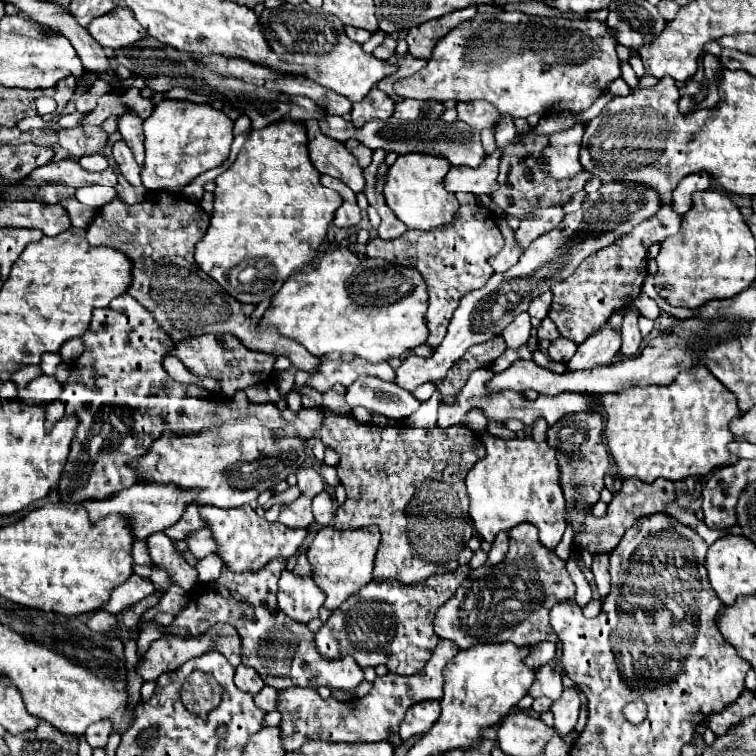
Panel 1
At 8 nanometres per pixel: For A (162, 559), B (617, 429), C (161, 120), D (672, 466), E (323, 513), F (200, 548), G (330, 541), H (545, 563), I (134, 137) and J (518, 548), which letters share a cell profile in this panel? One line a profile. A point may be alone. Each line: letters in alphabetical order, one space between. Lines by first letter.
A
B D
C
E
F
G
H J
I

